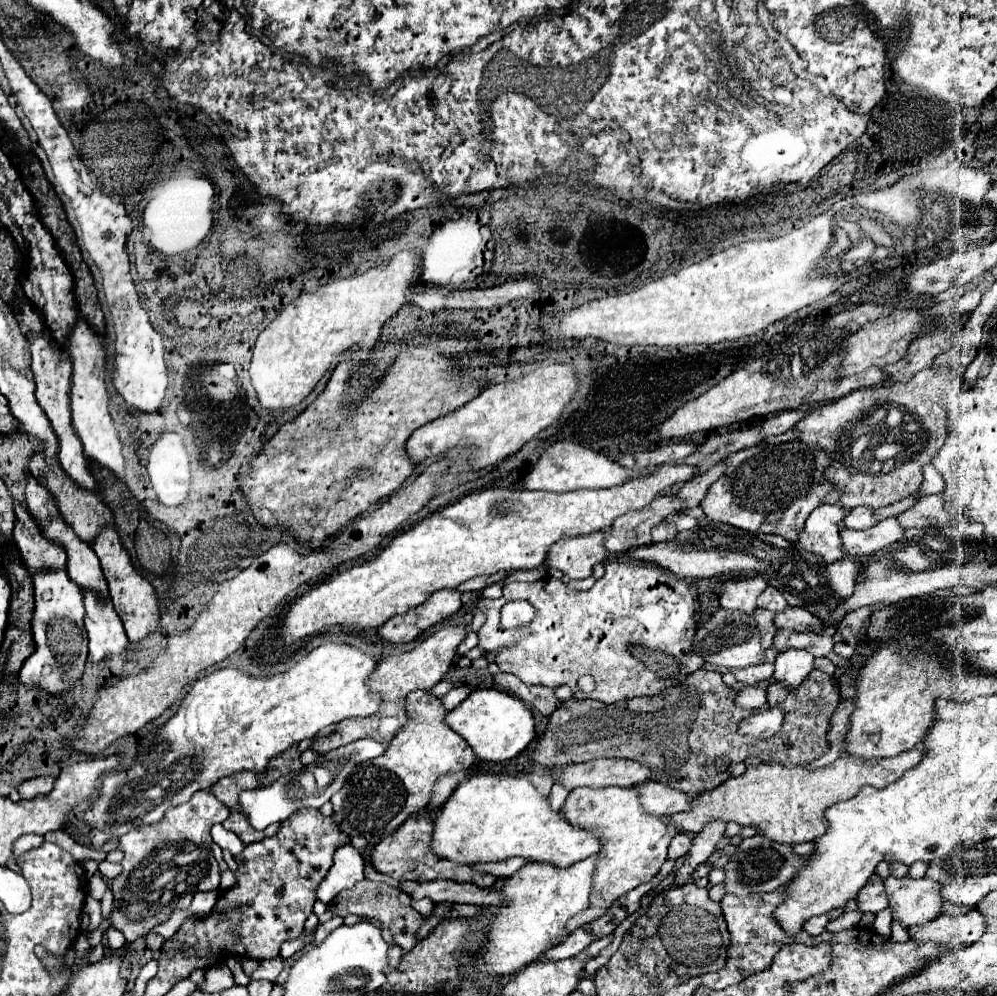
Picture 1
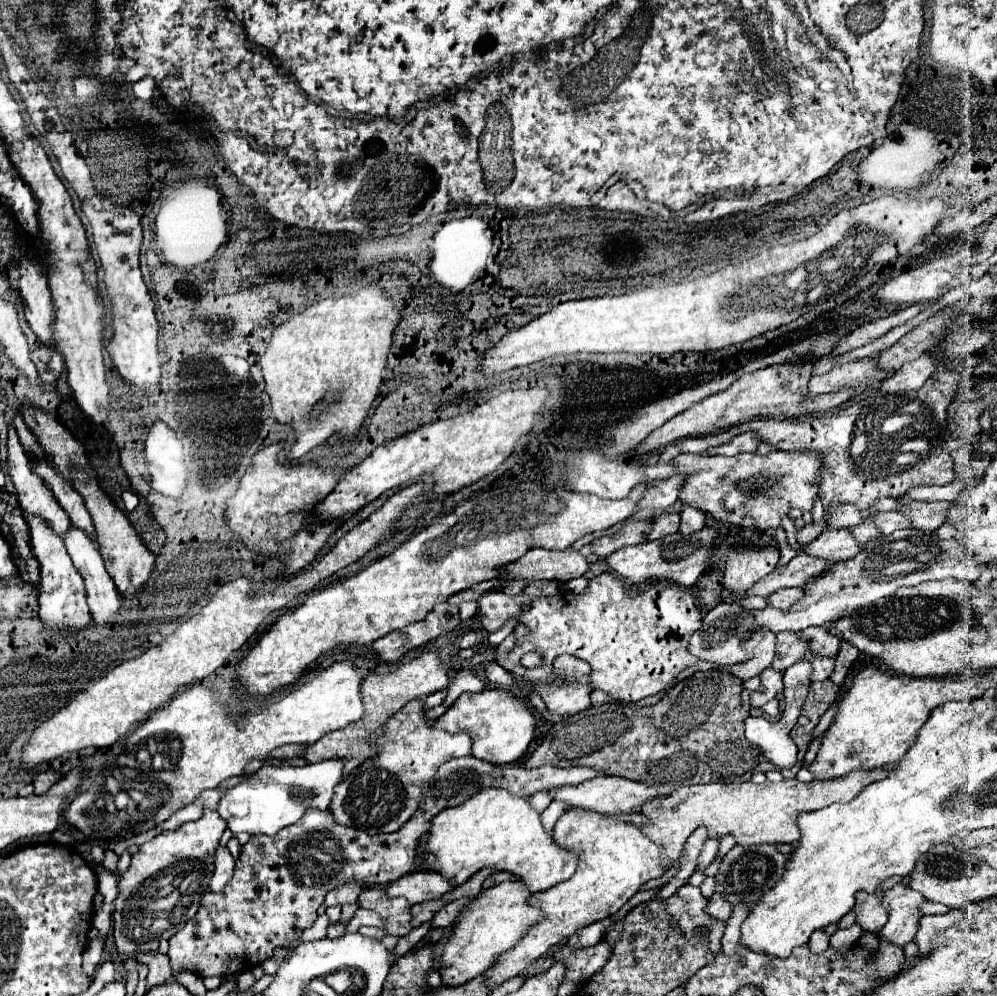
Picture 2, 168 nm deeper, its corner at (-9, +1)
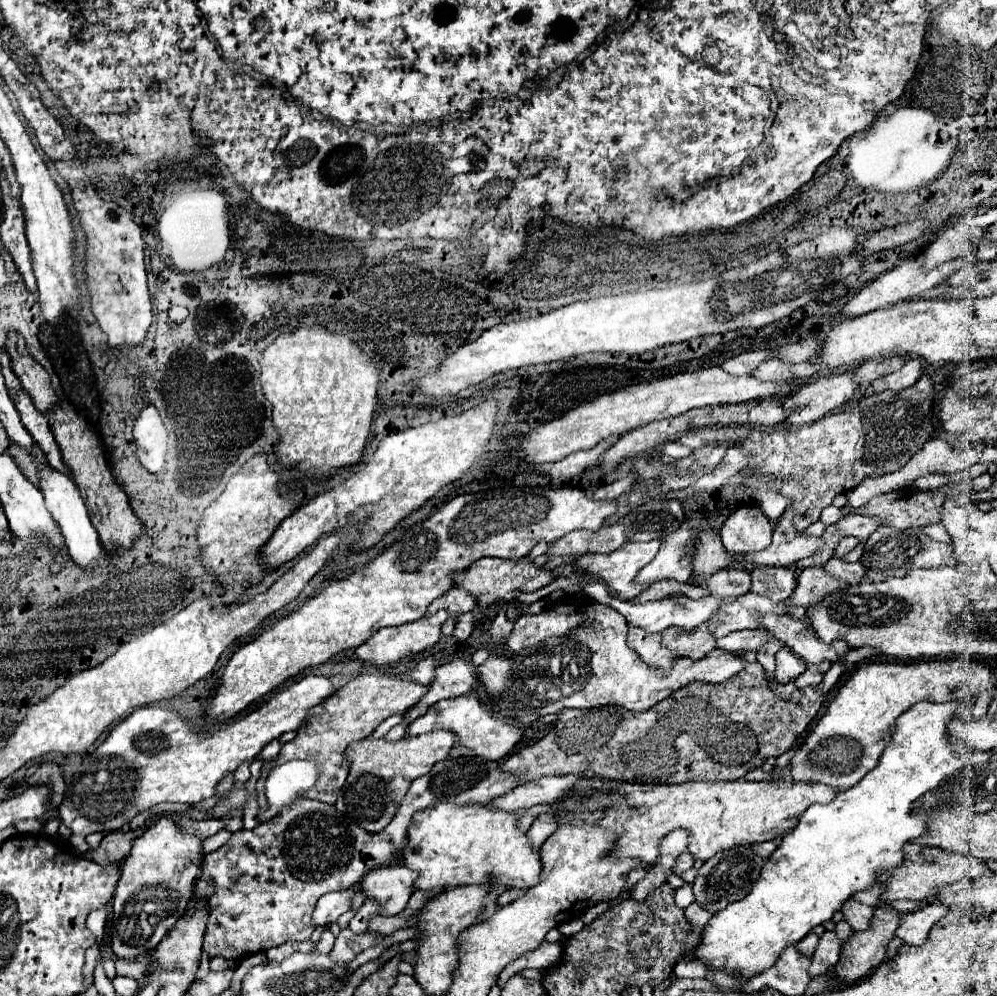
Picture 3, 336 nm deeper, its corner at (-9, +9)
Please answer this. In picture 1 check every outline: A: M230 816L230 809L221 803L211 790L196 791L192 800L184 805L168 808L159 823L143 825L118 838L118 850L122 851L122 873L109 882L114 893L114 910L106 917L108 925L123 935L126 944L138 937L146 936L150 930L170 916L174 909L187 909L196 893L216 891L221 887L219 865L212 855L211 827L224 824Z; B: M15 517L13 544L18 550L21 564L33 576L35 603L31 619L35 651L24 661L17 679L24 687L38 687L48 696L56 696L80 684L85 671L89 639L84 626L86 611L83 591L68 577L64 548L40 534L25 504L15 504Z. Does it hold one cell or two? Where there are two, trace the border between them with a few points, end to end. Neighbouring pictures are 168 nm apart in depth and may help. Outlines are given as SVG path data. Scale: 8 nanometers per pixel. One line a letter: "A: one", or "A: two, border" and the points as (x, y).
A: one
B: two, border (65, 570), (46, 569), (36, 571), (32, 575)

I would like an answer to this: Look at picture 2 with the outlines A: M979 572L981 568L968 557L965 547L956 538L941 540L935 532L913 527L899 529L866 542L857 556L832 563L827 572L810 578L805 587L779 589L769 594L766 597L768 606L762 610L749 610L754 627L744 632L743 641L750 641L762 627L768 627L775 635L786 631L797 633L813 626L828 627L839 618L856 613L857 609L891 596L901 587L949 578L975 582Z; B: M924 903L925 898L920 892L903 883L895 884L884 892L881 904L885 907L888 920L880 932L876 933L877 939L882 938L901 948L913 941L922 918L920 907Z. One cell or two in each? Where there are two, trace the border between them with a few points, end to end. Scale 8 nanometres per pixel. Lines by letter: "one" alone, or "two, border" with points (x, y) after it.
A: two, border (803, 587), (800, 598), (786, 609), (778, 609), (769, 605)
B: one

